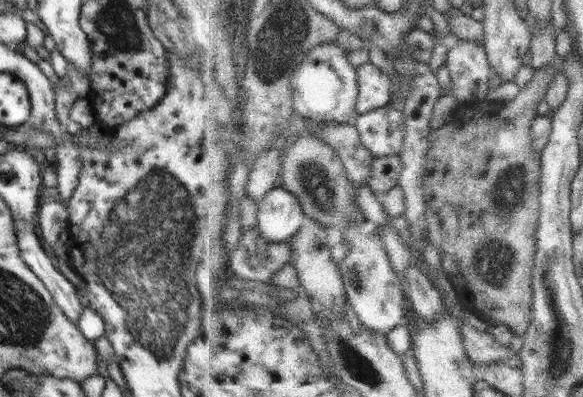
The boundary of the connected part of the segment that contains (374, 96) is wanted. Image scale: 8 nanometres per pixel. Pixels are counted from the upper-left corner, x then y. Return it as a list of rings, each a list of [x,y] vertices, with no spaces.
[[[373,62],[364,63],[359,67],[359,112],[368,114],[380,108],[391,108],[392,78]]]

